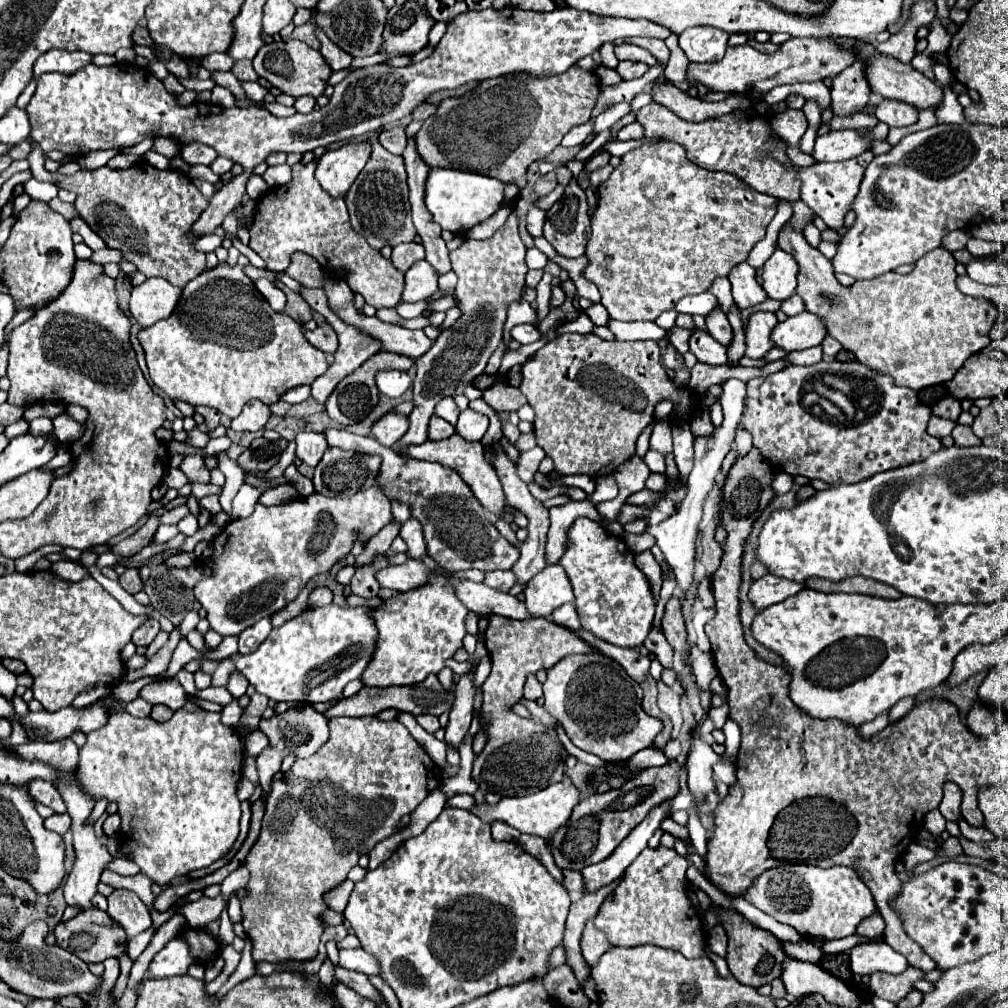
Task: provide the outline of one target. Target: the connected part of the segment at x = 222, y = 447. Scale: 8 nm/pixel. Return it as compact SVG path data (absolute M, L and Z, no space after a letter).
M222 436L222 438L214 438L214 440L210 440L204 448L202 448L202 452L204 452L204 456L216 456L216 454L220 454L220 452L226 452L228 448L230 448L230 438L228 436Z

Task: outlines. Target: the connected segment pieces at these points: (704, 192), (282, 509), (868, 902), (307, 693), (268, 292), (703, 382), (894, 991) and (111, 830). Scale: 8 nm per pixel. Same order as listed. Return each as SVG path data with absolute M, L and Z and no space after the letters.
M644 142L640 148L626 152L624 156L620 156L620 166L614 168L614 172L610 174L610 178L606 182L602 182L598 186L598 206L594 210L594 218L592 218L592 236L588 240L586 246L586 258L588 258L588 266L584 268L584 278L590 280L592 284L598 286L600 290L600 304L608 310L610 318L614 320L624 320L624 322L634 322L634 320L650 320L654 322L662 312L672 310L680 298L688 296L688 294L700 294L706 292L712 282L720 276L728 276L730 270L744 262L748 258L748 252L754 248L756 242L760 242L766 236L766 226L770 224L770 220L776 214L776 206L778 200L766 194L760 194L756 190L752 190L750 186L746 186L740 178L732 176L732 174L724 174L724 172L710 172L704 170L700 166L696 166L694 162L690 162L686 158L686 152L682 150L682 146L678 146L676 142Z
M372 486L352 498L330 498L320 494L310 494L308 498L296 498L282 506L262 506L256 504L252 516L231 521L214 540L214 554L208 566L214 570L212 576L202 578L196 588L196 600L206 608L206 618L210 626L220 636L234 636L258 622L260 618L280 612L288 602L292 602L300 590L318 574L328 572L342 556L350 554L354 540L370 540L378 530L382 530L392 518L390 500L384 498L380 488Z
M786 862L758 876L754 886L748 890L748 900L774 920L792 926L806 940L846 938L854 934L856 926L876 910L868 886L846 866L824 870L808 864Z
M336 604L308 608L280 628L274 628L256 652L246 656L234 654L230 658L256 692L274 702L328 702L340 696L350 680L360 678L372 658L378 630L370 612L372 608L340 608Z
M258 278L258 280L254 280L254 286L256 286L256 290L268 300L268 304L272 306L272 310L284 312L286 296L284 296L284 292L282 292L280 288L274 286L274 282L270 282L270 280L266 280L266 278Z
M776 360L776 362L766 364L764 368L742 368L742 366L728 368L728 366L710 366L710 364L700 362L692 368L692 378L690 378L688 386L698 394L706 394L706 390L712 384L722 384L728 378L740 378L740 380L748 382L750 378L756 378L756 376L768 376L772 372L780 372L786 366L790 366L788 360Z
M908 966L904 974L900 976L892 976L892 974L872 974L870 978L870 988L872 992L878 996L878 998L884 998L884 1000L890 1000L890 1002L898 1002L902 1000L912 988L912 984L916 980L922 980L924 972L918 970L918 968L912 968Z
M110 814L104 822L104 834L106 836L118 836L120 834L120 816L118 814Z

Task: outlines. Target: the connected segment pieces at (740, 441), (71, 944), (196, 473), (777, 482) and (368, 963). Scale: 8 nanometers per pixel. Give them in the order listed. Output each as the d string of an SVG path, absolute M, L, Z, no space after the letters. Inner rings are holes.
M744 426L738 428L738 438L736 438L736 450L738 450L738 456L746 454L746 450L750 450L752 446L752 436L748 434L748 430Z
M92 908L92 910L84 910L80 912L78 916L74 916L72 920L64 922L62 926L58 926L54 930L56 934L56 940L58 940L58 946L62 948L70 948L76 952L76 956L80 956L80 960L84 962L104 962L106 958L120 958L120 975L114 987L114 998L120 999L122 992L127 986L128 974L130 974L130 968L132 968L132 960L128 956L128 950L126 950L126 940L128 936L124 934L124 930L120 930L120 924L118 922L112 922L112 918L108 918L106 912L98 910L98 908ZM78 922L84 922L84 928L80 930Z
M188 456L188 458L184 458L184 462L180 464L180 470L188 478L200 478L200 482L204 482L204 484L210 482L210 470L204 466L204 458L202 456Z
M780 472L780 474L774 478L774 492L776 492L776 494L786 494L786 492L792 490L792 486L794 486L794 478L788 476L788 474L784 474L784 472Z
M358 948L358 950L340 950L338 966L346 968L346 970L368 974L368 976L372 976L372 974L378 976L380 974L380 966L378 966L376 958L366 954L362 948Z

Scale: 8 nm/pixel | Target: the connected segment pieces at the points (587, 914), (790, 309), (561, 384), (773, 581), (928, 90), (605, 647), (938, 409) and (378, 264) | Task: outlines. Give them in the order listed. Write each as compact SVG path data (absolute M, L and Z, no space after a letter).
M620 878L614 882L614 884L608 884L600 890L596 890L596 894L584 894L580 900L572 902L570 906L570 912L568 912L568 918L566 918L566 934L564 934L564 948L566 948L566 964L572 966L576 978L580 982L584 982L586 974L588 974L588 968L584 966L584 960L582 960L582 954L578 952L578 940L580 940L580 934L582 934L582 928L584 928L584 922L588 918L592 918L604 898L608 894L612 894L612 890L618 886Z
M795 294L782 303L780 310L782 310L787 316L795 316L803 312L805 306L803 300Z
M560 334L556 336L554 340L546 342L544 348L540 348L532 358L528 358L526 362L526 368L522 366L522 374L526 370L526 376L522 378L522 384L520 384L520 392L526 396L528 404L532 406L532 410L536 412L536 420L534 420L534 436L536 436L536 444L546 452L548 458L554 460L554 472L560 474L560 476L570 476L570 474L586 474L590 478L596 478L596 476L606 476L606 474L612 474L622 462L626 462L630 456L636 454L636 438L640 436L640 432L654 420L652 412L654 412L654 406L664 400L664 398L670 398L676 406L676 412L678 412L678 420L688 420L692 408L694 408L694 394L684 388L684 390L678 390L674 388L672 380L666 376L664 372L664 366L662 366L662 356L660 356L660 348L654 340L642 340L642 342L606 342L602 338L598 338L596 334Z
M766 574L752 584L748 596L752 604L758 610L762 610L762 608L768 608L772 604L786 600L788 596L798 594L802 588L804 586L800 586L800 582L788 582L786 578L774 578L774 574Z
M838 38L836 42L844 42L844 46L852 46L852 44L856 44L860 50L858 50L858 54L860 56L868 56L868 58L872 58L872 60L868 60L868 72L866 72L866 76L868 76L868 82L870 82L870 86L872 86L872 90L876 92L876 94L880 94L882 98L892 98L892 100L898 100L898 102L906 102L906 104L910 104L910 106L914 106L914 108L918 108L918 110L926 110L926 108L932 108L932 110L938 110L940 106L942 106L942 86L938 86L938 84L934 84L930 78L926 78L922 72L918 72L916 68L912 68L910 64L902 64L902 62L898 62L898 60L894 60L894 58L880 58L880 54L872 54L872 50L874 50L874 46L872 44L864 44L864 42L860 42L860 40L848 40L848 38Z
M572 630L580 640L584 640L588 646L592 646L592 650L616 660L630 678L634 680L642 680L648 674L650 668L650 658L642 656L640 652L636 652L634 648L620 648L620 646L612 646L610 642L604 642L600 638L596 638L594 634L588 634L588 630Z
M942 398L932 406L932 414L940 416L940 418L950 418L950 420L958 420L962 408L960 408L960 400L958 398Z
M312 160L310 164L298 162L292 166L292 180L288 184L276 186L276 188L268 190L262 198L258 198L254 224L250 228L250 248L266 262L268 270L274 270L274 272L284 272L290 266L290 256L294 252L310 254L326 272L344 270L346 276L342 276L342 280L350 286L350 290L354 294L364 296L366 304L370 304L374 308L396 306L400 302L400 292L404 288L404 274L400 270L396 270L392 260L384 258L380 254L380 250L372 248L364 240L364 236L360 236L352 230L344 198L332 198L328 192L324 192L322 186L318 184L318 180L314 178L314 170L316 170L316 160Z

